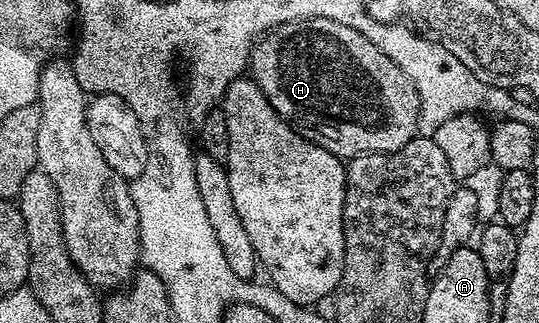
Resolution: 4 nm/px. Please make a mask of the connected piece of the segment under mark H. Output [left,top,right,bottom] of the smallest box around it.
[248,18,421,162]

